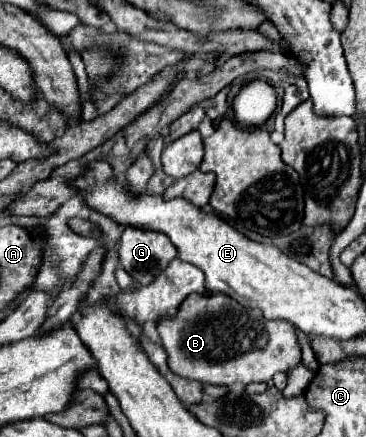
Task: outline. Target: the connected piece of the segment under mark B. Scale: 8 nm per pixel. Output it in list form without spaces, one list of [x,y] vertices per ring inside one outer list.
[[[223,293],[189,295],[171,319],[159,319],[157,333],[167,353],[169,369],[205,385],[233,385],[269,381],[277,371],[287,373],[301,363],[295,327],[279,319],[263,319],[259,309],[243,307]]]

